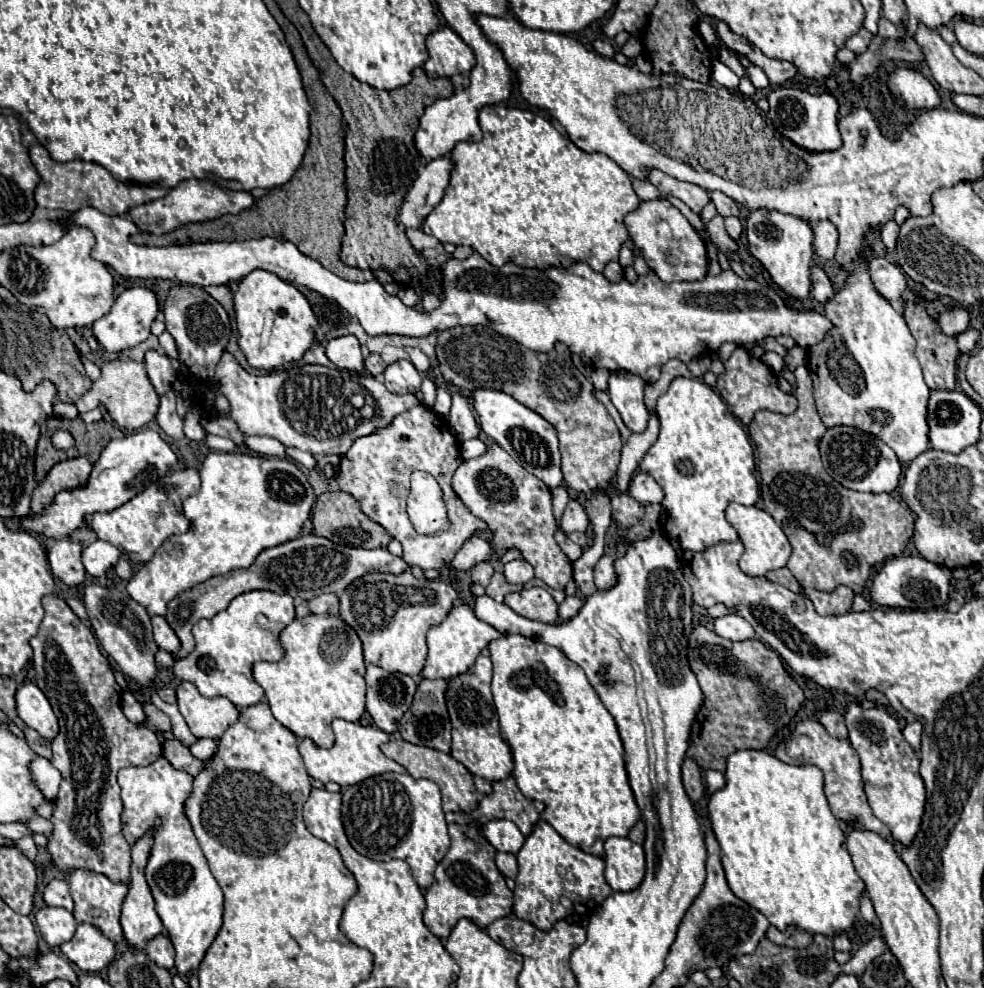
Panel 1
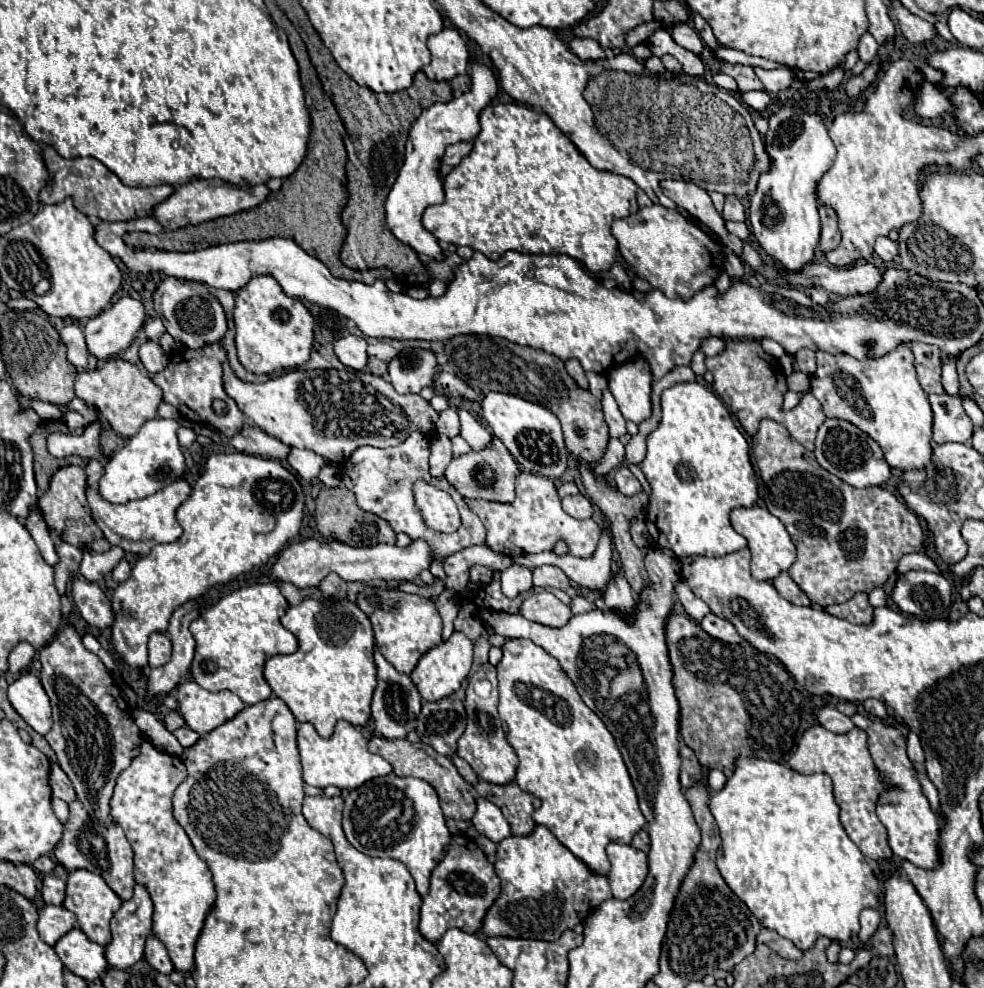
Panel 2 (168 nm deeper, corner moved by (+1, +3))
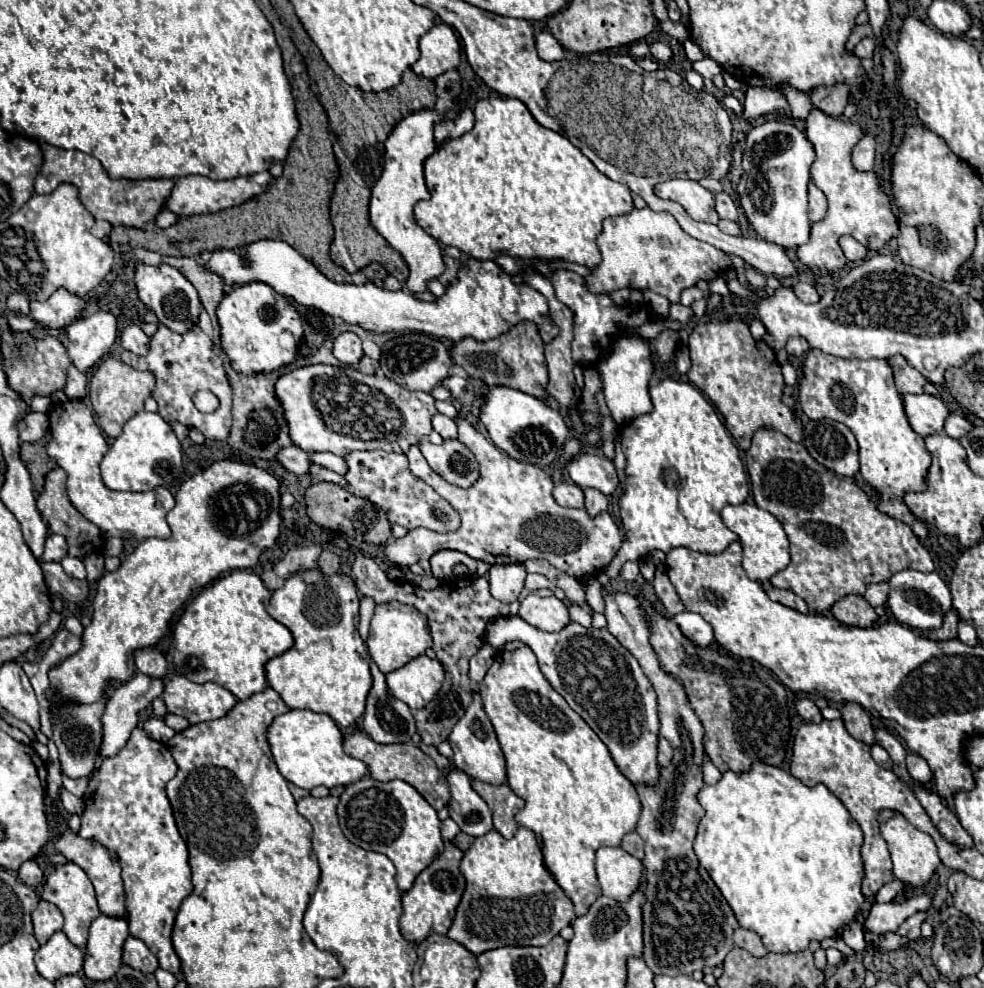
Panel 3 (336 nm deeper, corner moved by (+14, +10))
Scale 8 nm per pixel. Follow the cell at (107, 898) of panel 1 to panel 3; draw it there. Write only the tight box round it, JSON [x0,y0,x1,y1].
[41,862,101,948]

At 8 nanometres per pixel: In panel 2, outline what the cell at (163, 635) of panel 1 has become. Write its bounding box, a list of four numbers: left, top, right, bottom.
[148,633,172,667]

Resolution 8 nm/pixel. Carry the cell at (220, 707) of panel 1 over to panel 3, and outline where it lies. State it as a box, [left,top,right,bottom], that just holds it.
[161,676,237,724]

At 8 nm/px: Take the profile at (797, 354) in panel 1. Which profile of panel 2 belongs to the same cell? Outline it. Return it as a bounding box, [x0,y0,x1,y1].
[796,349,816,375]

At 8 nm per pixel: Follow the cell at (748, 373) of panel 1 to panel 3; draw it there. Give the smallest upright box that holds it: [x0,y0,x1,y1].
[687,318,803,450]

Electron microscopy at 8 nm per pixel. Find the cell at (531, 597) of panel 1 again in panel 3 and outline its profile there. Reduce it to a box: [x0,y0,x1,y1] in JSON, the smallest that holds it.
[519,592,571,632]

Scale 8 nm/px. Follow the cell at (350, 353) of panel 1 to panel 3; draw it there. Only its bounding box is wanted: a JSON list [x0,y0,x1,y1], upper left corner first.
[333,332,363,366]

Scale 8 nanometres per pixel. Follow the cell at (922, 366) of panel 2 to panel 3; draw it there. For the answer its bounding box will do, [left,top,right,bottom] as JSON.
[889,354,925,394]

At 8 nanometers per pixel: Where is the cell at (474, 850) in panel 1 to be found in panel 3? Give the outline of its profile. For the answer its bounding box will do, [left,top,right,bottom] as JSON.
[399,842,465,944]

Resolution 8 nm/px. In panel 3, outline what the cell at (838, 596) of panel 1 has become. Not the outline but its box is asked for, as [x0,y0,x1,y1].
[829,594,879,626]

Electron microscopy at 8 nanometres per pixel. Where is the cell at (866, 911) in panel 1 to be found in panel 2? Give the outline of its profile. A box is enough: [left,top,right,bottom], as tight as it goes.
[858,909,880,943]

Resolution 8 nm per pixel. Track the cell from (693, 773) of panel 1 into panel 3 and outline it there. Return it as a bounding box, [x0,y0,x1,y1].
[659,736,673,768]

